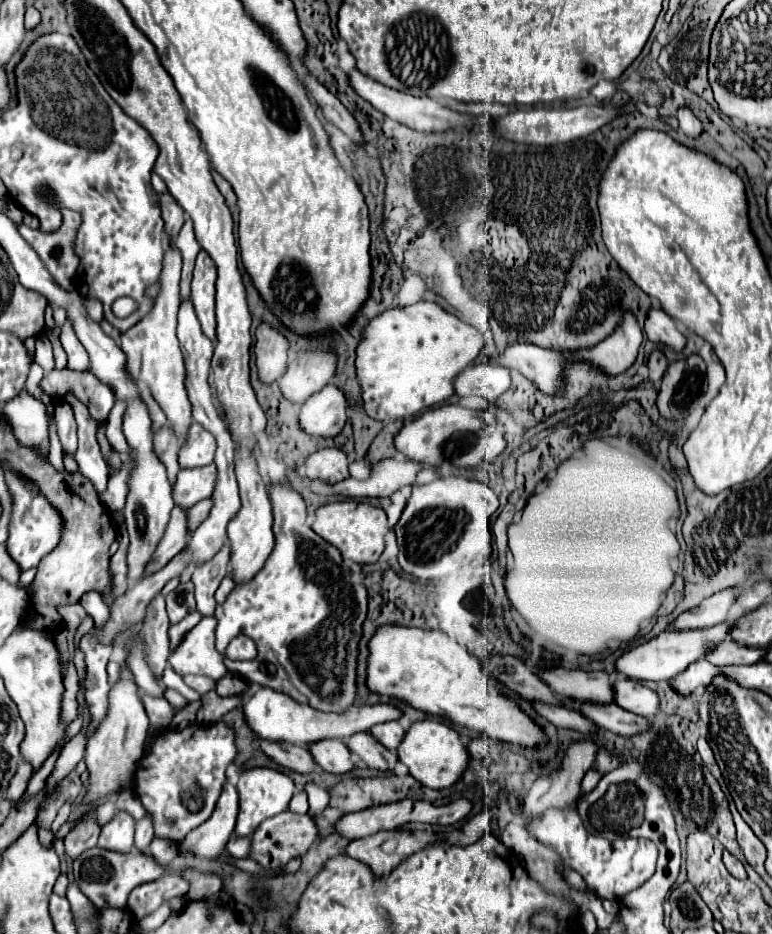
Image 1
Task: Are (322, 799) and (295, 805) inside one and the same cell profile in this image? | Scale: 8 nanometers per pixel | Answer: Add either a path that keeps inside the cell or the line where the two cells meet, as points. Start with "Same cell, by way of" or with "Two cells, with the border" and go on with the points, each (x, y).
Two cells, with the border (303, 789), (306, 792), (309, 801), (309, 813)

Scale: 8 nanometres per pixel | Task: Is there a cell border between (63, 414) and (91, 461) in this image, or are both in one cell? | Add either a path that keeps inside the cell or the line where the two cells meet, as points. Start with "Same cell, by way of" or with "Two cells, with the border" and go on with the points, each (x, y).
Two cells, with the border (61, 399), (66, 401), (66, 403), (70, 405), (72, 413), (74, 414), (75, 422), (77, 423), (78, 444), (74, 458)

